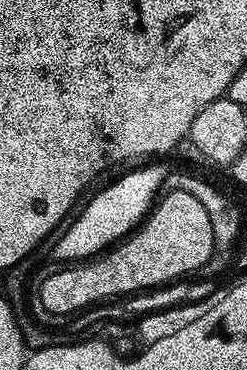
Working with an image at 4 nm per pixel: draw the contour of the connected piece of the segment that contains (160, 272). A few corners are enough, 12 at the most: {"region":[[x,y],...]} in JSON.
{"region":[[173,189],[126,239],[39,285],[75,315],[178,282],[214,251],[193,195]]}

